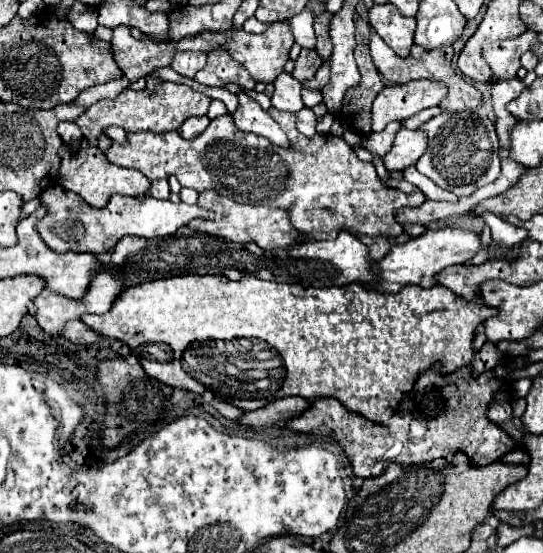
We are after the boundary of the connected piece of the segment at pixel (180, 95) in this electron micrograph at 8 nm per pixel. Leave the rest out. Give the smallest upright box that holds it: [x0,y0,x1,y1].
[75,81,211,145]

